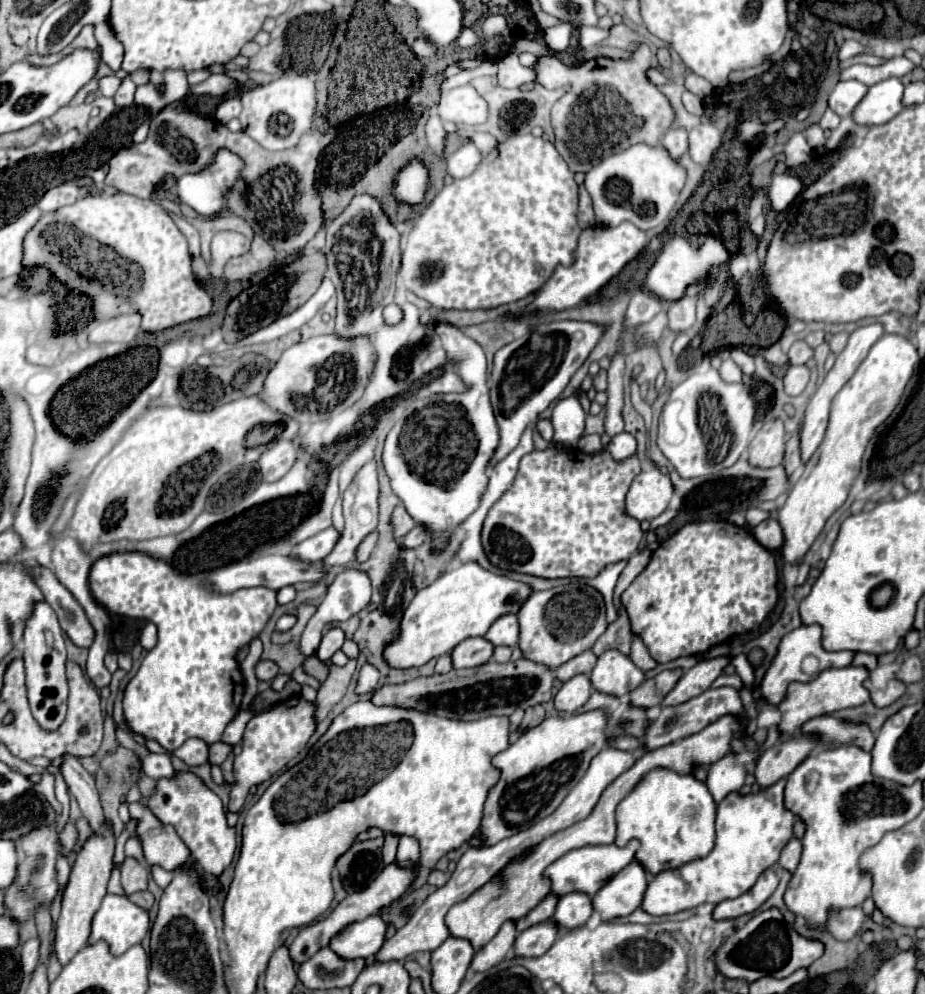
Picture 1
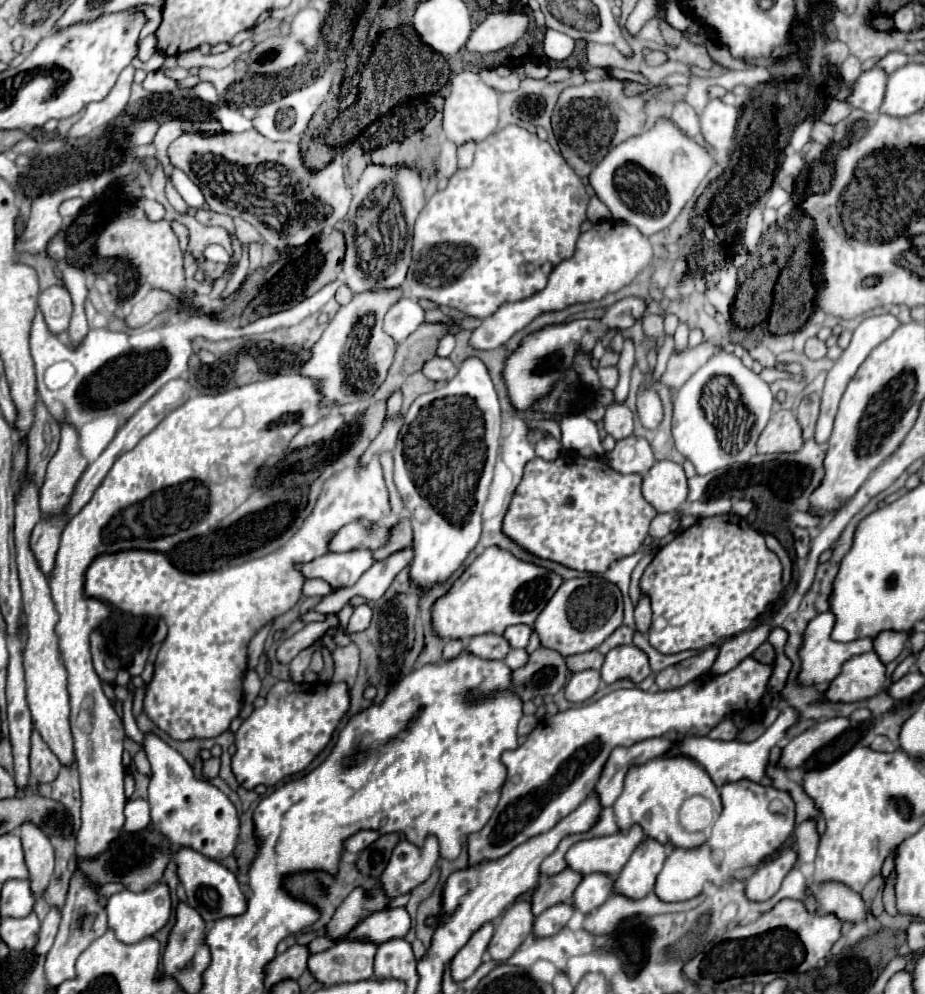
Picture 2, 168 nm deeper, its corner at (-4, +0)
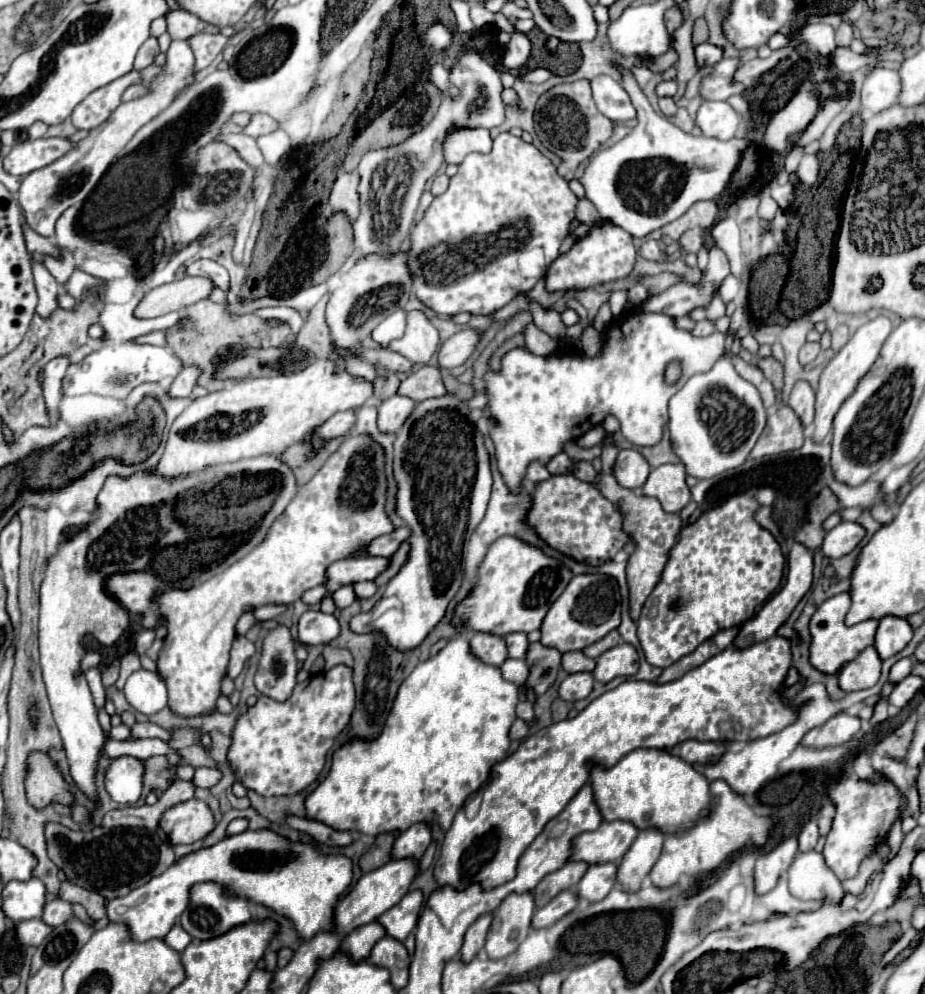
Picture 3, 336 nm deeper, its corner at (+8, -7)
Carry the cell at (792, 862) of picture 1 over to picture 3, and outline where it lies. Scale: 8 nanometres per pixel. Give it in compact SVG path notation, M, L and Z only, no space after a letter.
M810 819L804 823L802 831L798 833L798 851L812 851L816 845L816 839L818 839L818 827L816 827L816 821Z

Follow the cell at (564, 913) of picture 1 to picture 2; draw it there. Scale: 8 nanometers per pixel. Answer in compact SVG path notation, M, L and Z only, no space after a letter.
M602 872L586 874L572 896L572 904L580 912L588 914L594 908L598 908L600 904L604 904L612 896L612 892L614 892L614 878L612 876L602 874Z

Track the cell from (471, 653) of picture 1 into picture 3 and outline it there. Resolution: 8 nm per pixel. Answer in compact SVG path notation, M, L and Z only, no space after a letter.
M474 633L470 637L470 651L488 665L502 665L506 655L506 643L502 637L486 635L486 633Z

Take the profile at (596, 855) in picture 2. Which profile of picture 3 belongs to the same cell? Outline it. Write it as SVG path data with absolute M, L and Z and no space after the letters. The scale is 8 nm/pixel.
M604 821L596 831L572 839L570 861L584 861L588 865L616 863L624 857L636 835L638 829L628 821Z

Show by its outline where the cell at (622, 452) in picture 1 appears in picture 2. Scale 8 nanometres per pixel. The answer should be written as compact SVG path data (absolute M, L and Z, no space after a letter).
M628 436L616 442L614 450L608 454L608 462L622 474L646 474L654 466L656 458L644 438Z

